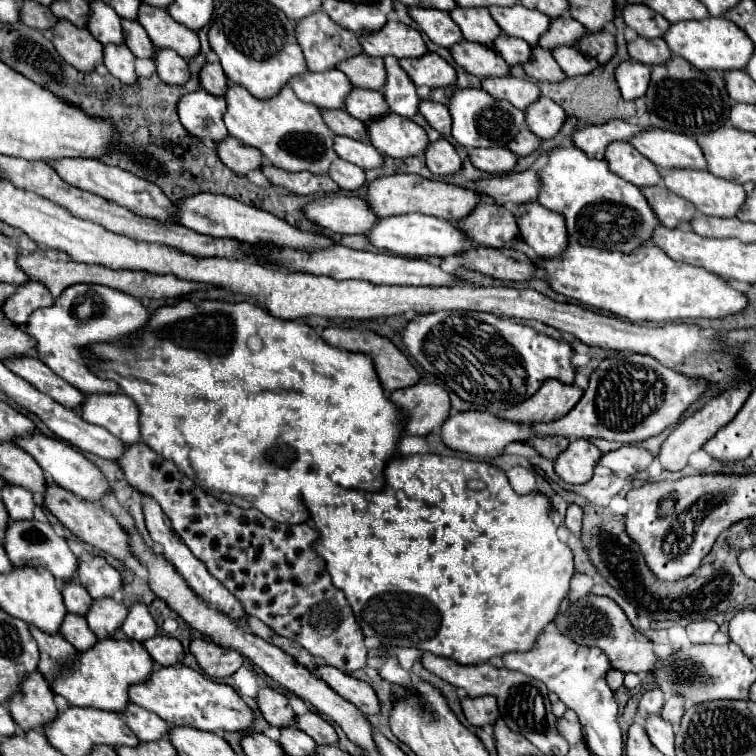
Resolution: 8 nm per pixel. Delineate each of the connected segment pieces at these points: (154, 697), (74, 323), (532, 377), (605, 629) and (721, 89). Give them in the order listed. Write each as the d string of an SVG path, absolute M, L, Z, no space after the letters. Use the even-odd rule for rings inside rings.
M184 664L154 670L150 680L130 688L130 700L172 726L190 726L206 732L248 732L254 726L252 708L232 686L212 682Z
M74 284L68 286L60 298L48 308L40 308L32 312L28 324L22 330L36 340L36 354L52 372L64 378L68 384L78 388L80 392L116 392L118 386L112 380L102 380L88 372L80 356L80 348L92 342L118 342L126 336L134 334L148 320L148 312L140 304L138 298L132 298L124 292L112 290L108 286L98 284Z
M446 310L446 312L424 314L424 316L416 316L414 320L408 320L406 326L402 328L402 342L408 348L410 356L426 372L440 378L462 400L480 408L490 408L496 402L502 404L504 408L512 408L518 402L524 402L530 396L534 396L544 384L544 380L554 378L562 384L574 384L574 376L576 376L576 370L572 366L574 350L570 342L566 342L558 330L542 322L516 322L486 312Z
M588 594L576 602L568 602L566 608L560 608L560 612L556 614L554 626L558 626L564 636L568 636L570 640L574 640L582 646L600 648L612 662L612 668L616 668L616 670L650 672L650 668L656 662L652 642L630 624L624 610L608 596Z
M674 56L664 66L652 66L652 82L646 94L646 106L650 112L650 124L698 138L704 132L718 130L730 124L730 110L734 106L726 92L724 76L714 70L696 70L690 62Z

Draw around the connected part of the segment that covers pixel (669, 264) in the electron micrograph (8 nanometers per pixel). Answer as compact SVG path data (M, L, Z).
M570 242L566 254L560 260L542 260L540 262L548 276L552 290L578 300L580 304L612 312L614 316L628 318L630 322L674 322L684 318L726 318L732 314L742 312L748 306L748 298L744 292L732 288L728 280L692 264L676 262L672 260L662 248L654 244L644 244L640 250L634 250L632 254L622 252L606 252L592 246L580 246L578 242Z

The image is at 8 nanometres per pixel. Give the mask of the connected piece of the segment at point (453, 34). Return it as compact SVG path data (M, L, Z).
M410 8L410 16L418 22L422 32L438 46L450 48L464 40L460 28L444 10L432 10L432 8Z

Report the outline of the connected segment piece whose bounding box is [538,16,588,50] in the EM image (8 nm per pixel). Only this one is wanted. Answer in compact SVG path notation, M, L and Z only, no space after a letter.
M560 16L552 20L548 34L544 34L544 38L540 38L538 44L546 50L554 50L556 46L574 46L584 34L588 34L588 30L580 22L576 22L574 18Z

